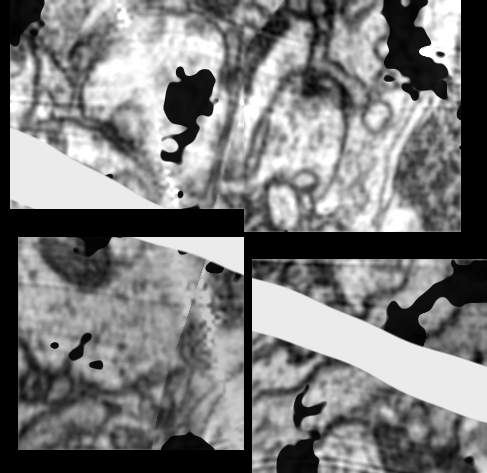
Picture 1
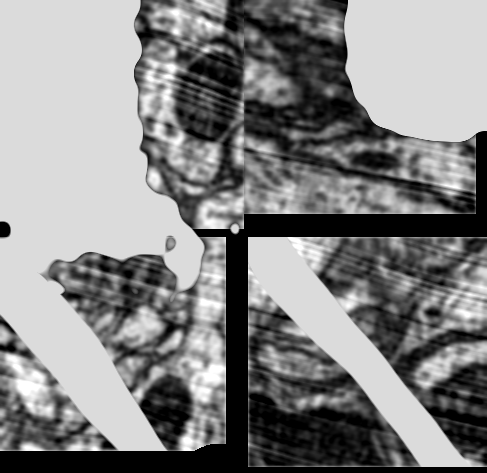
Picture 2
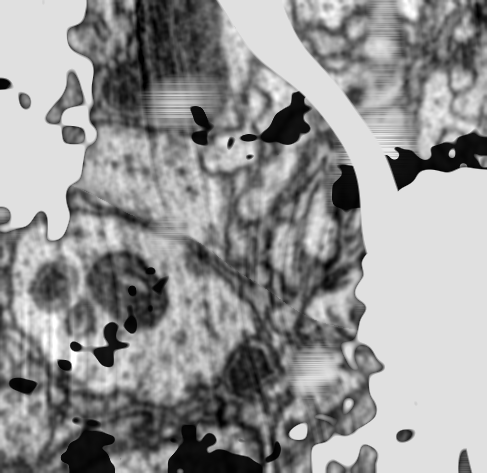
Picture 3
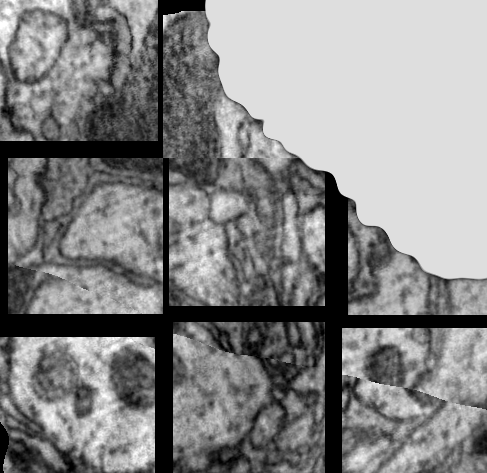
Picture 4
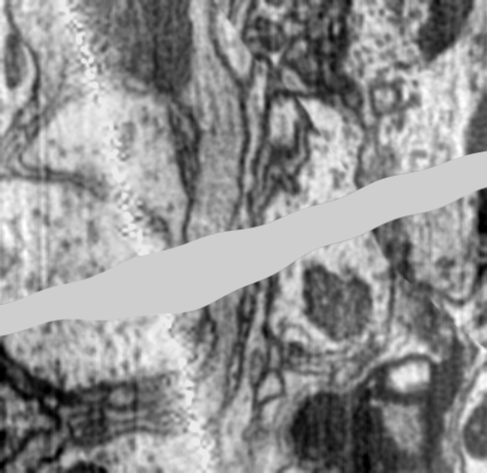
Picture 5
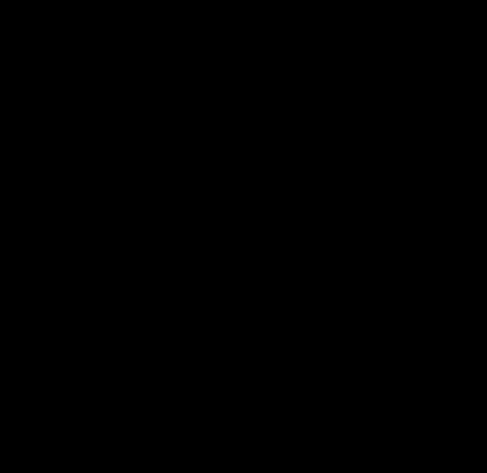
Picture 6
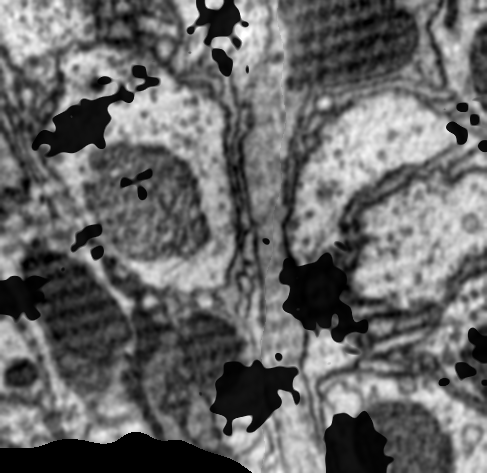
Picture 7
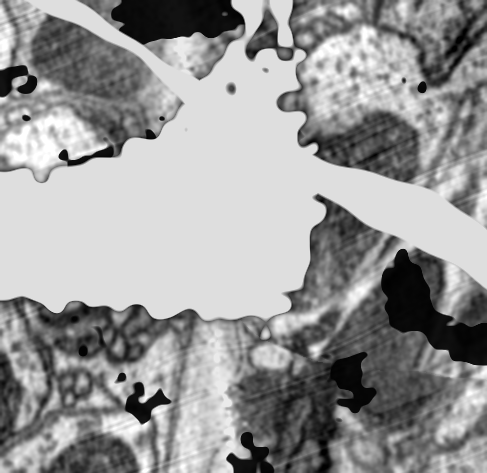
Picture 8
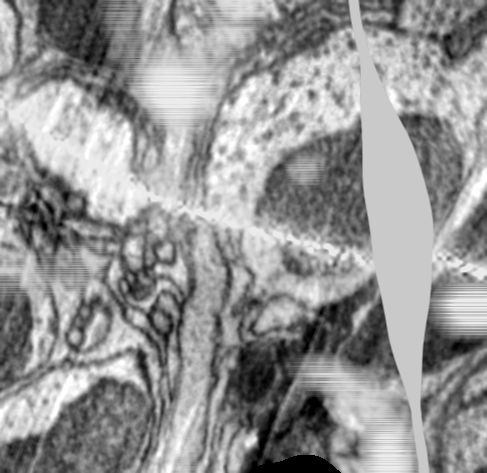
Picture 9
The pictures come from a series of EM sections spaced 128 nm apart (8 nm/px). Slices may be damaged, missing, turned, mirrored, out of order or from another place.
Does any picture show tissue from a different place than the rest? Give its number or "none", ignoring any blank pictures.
2

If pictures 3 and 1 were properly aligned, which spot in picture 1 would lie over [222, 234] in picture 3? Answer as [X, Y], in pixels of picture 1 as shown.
[212, 170]

